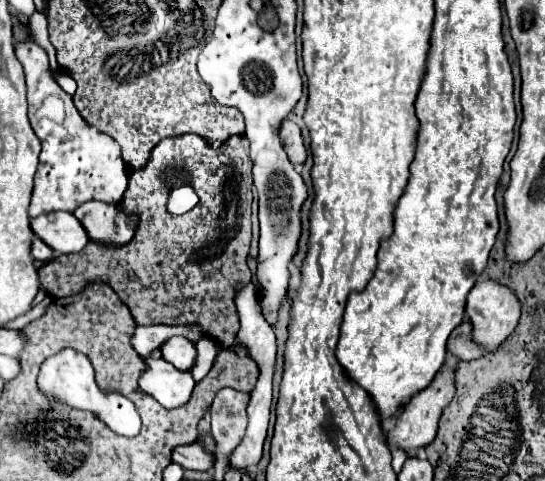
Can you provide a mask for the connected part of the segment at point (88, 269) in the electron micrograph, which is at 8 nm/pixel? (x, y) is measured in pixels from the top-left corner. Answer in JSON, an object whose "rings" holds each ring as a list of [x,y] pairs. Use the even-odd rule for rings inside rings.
{"rings":[[[181,134],[181,136],[169,136],[169,138],[163,138],[153,150],[151,150],[151,158],[149,162],[141,168],[141,170],[135,170],[131,176],[129,176],[129,186],[121,198],[121,206],[123,210],[127,210],[127,214],[139,214],[139,226],[135,228],[135,238],[131,238],[131,242],[127,246],[99,246],[97,242],[89,242],[81,252],[77,254],[63,254],[63,256],[57,256],[53,258],[51,262],[47,262],[45,266],[39,268],[39,284],[41,284],[41,290],[47,290],[51,296],[55,298],[61,298],[61,296],[71,296],[79,290],[83,290],[85,286],[89,286],[91,282],[95,280],[103,280],[105,284],[109,284],[115,294],[127,304],[127,308],[131,310],[133,318],[137,324],[141,326],[151,326],[151,324],[199,324],[203,328],[205,334],[209,334],[213,340],[219,340],[225,348],[229,348],[233,342],[235,342],[235,336],[237,336],[237,330],[239,330],[239,312],[237,312],[237,306],[235,306],[235,290],[239,286],[243,286],[243,282],[251,282],[251,270],[247,266],[247,258],[249,258],[249,246],[251,246],[251,202],[253,202],[253,196],[251,196],[251,188],[253,188],[253,182],[251,182],[251,158],[249,158],[249,150],[247,150],[247,138],[245,136],[231,136],[229,140],[225,140],[219,148],[207,144],[201,136],[197,134]],[[173,172],[175,178],[185,178],[185,182],[195,190],[195,194],[199,196],[199,204],[189,210],[187,214],[171,214],[167,210],[167,198],[173,190],[173,186],[167,182],[167,174]]]}

